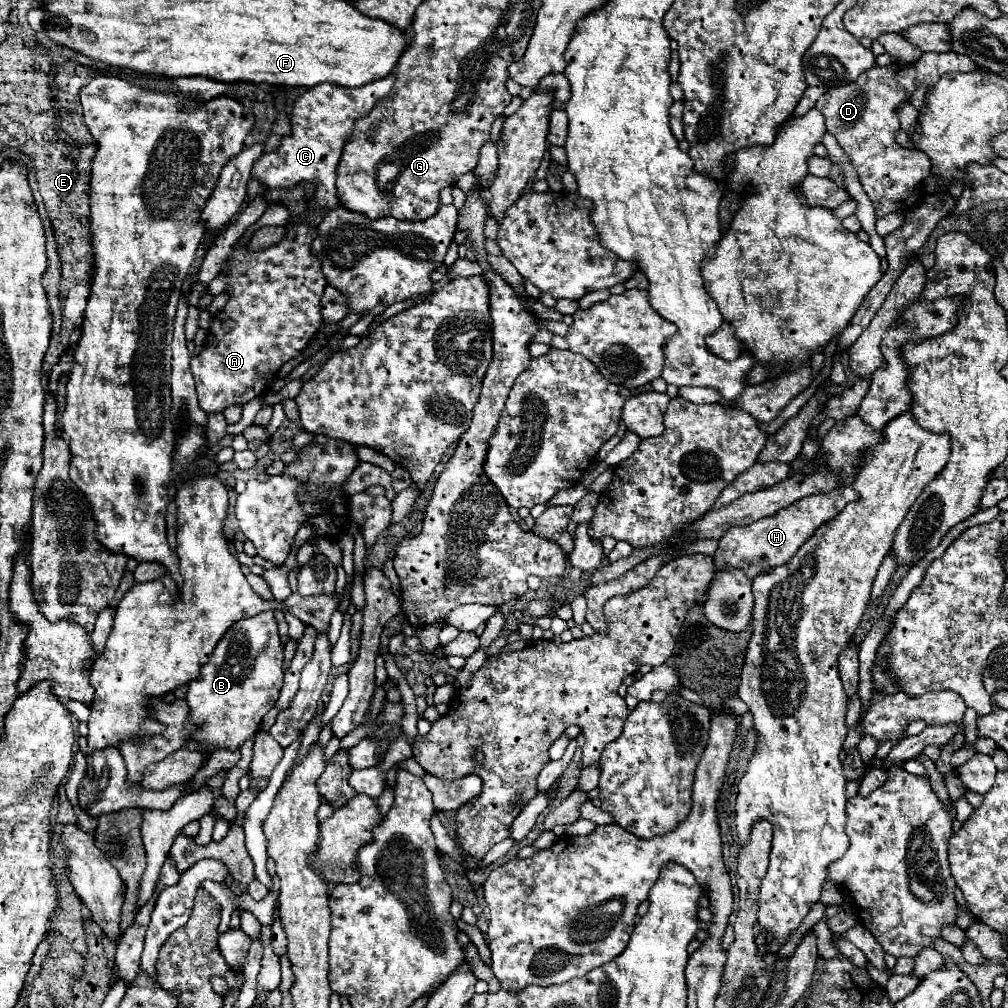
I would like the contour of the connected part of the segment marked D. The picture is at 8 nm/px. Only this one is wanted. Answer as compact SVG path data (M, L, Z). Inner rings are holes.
M923 53L921 59L911 65L875 65L859 75L855 83L831 87L819 97L817 109L825 115L827 131L837 137L839 145L849 155L865 193L875 205L877 217L909 211L923 193L921 183L931 175L929 157L913 149L903 149L895 139L901 129L899 107L911 99L919 85L931 89L949 71L969 73L977 69L973 59L959 53Z

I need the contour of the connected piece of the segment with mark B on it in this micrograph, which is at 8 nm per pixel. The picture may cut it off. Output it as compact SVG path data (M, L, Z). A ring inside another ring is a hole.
M273 611L241 619L227 629L219 639L211 661L205 663L201 675L189 683L187 693L189 719L193 719L193 725L201 735L199 751L205 753L205 759L219 749L239 751L239 747L259 731L263 717L277 701L283 687L283 675L283 641Z

